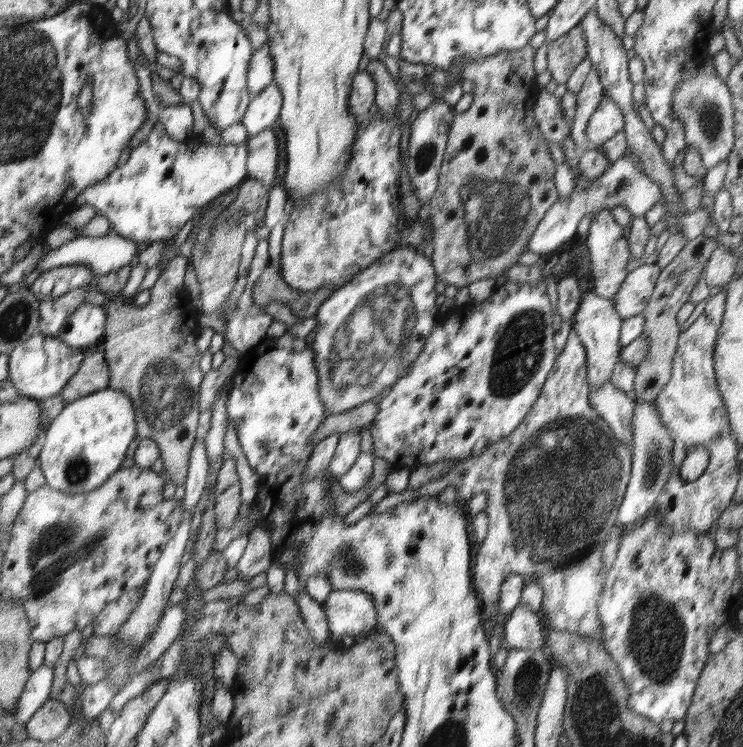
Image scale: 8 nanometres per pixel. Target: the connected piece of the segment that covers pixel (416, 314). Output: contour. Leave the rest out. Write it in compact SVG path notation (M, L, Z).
M397 248L373 262L368 268L359 272L350 282L334 291L328 298L321 304L321 307L315 314L316 326L312 330L308 343L309 348L313 350L314 357L316 357L316 373L318 373L318 393L320 394L320 403L324 405L325 415L340 414L346 410L350 410L356 406L362 405L368 401L377 400L384 389L393 386L398 379L407 375L408 369L412 367L412 362L416 359L419 351L423 347L425 340L430 336L430 333L437 325L434 318L439 313L439 306L435 303L437 276L435 275L435 268L432 261L416 248Z

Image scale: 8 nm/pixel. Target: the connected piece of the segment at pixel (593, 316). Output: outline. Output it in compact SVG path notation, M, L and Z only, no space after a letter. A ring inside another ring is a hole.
M592 288L584 291L579 307L572 320L572 330L577 332L586 349L587 382L590 388L604 385L612 377L621 346L619 336L623 318L616 312L611 300L598 296Z

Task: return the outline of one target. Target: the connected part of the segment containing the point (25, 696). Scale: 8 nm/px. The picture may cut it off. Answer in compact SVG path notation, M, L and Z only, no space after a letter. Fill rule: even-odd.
M43 664L32 672L27 680L26 688L20 696L18 710L13 716L18 724L23 726L32 718L32 715L49 699L52 686L54 664Z

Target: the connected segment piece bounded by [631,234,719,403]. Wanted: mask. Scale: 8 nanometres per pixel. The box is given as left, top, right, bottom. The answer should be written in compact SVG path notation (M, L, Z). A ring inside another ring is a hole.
M703 234L697 236L694 240L687 241L679 254L661 270L651 299L641 312L645 316L642 336L649 340L649 345L644 360L634 368L635 379L631 395L638 403L652 401L668 384L672 376L673 359L677 346L676 338L680 334L680 325L677 321L678 311L683 304L688 302L692 288L700 280L700 274L709 261L711 252L718 245L718 241L714 237L707 237Z

